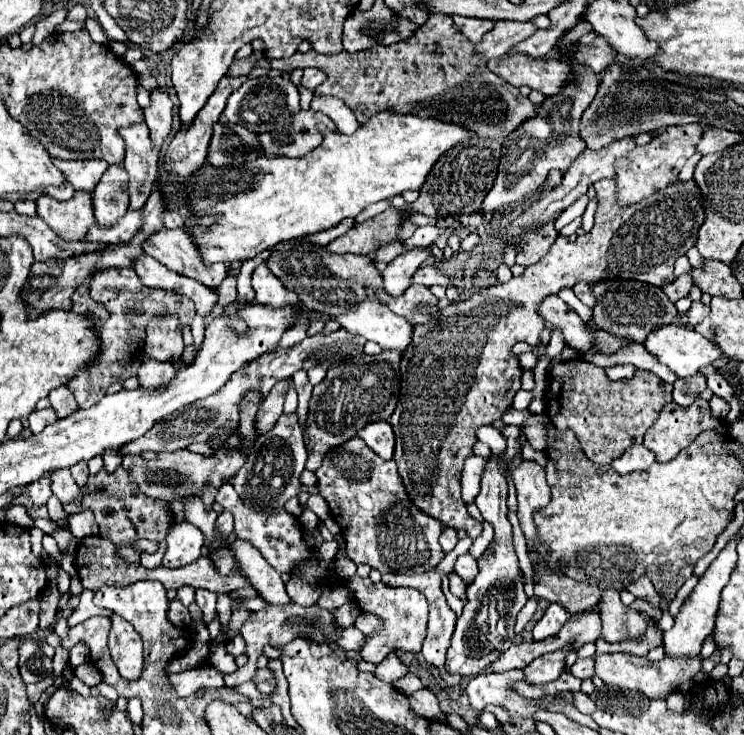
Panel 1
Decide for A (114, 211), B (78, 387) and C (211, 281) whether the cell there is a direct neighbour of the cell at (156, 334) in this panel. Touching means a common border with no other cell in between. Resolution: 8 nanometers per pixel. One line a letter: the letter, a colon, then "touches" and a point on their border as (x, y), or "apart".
A: apart
B: touches (151, 319)
C: apart

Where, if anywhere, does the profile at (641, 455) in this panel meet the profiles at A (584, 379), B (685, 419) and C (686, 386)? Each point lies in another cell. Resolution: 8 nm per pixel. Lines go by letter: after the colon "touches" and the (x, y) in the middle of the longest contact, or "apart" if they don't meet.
A: touches (624, 450)
B: touches (651, 450)
C: apart

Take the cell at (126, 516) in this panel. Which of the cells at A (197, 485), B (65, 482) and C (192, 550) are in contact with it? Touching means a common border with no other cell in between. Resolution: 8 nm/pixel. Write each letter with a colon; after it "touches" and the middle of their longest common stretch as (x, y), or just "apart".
A: touches (140, 488)
B: touches (74, 499)
C: touches (170, 530)

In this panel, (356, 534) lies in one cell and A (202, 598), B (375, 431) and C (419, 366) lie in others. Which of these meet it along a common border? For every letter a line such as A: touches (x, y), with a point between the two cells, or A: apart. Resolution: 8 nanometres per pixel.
A: apart
B: touches (373, 450)
C: touches (411, 499)

